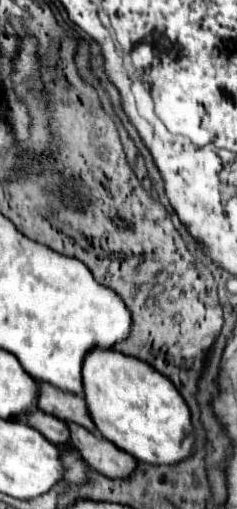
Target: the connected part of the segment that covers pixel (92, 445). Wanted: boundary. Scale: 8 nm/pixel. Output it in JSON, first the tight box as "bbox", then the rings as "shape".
{"bbox":[70,426,136,480],"shape":[[[70,426],[70,444],[80,450],[84,460],[90,468],[94,468],[98,474],[106,478],[120,478],[128,480],[130,474],[136,470],[136,458],[126,454],[124,450],[118,450],[112,442],[108,442],[102,436],[90,434],[88,430],[82,430],[82,426]]]}

